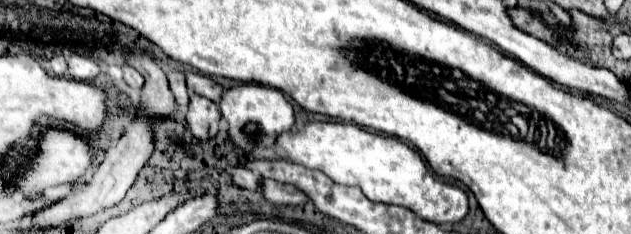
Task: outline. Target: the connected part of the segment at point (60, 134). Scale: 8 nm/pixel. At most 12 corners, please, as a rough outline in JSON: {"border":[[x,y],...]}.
{"border":[[46,129],[16,181],[26,197],[72,183],[92,147],[70,131]]}

